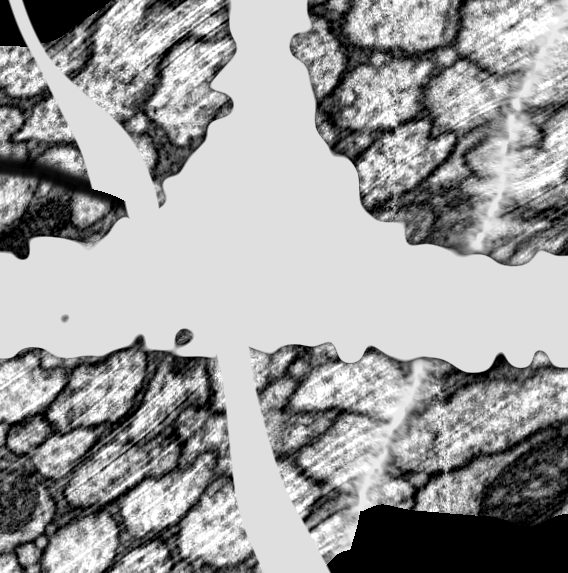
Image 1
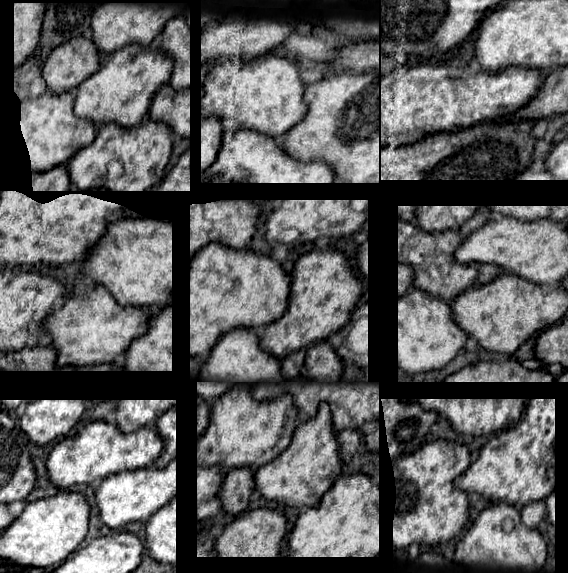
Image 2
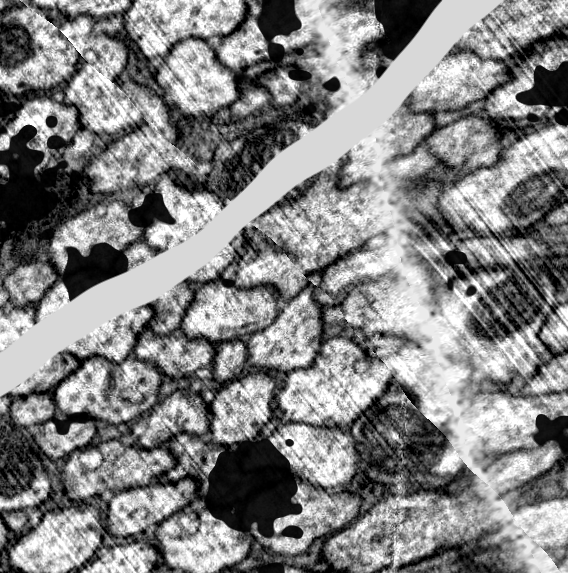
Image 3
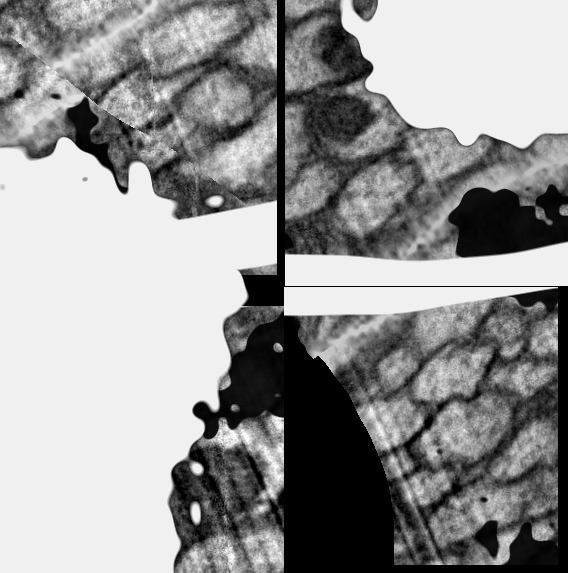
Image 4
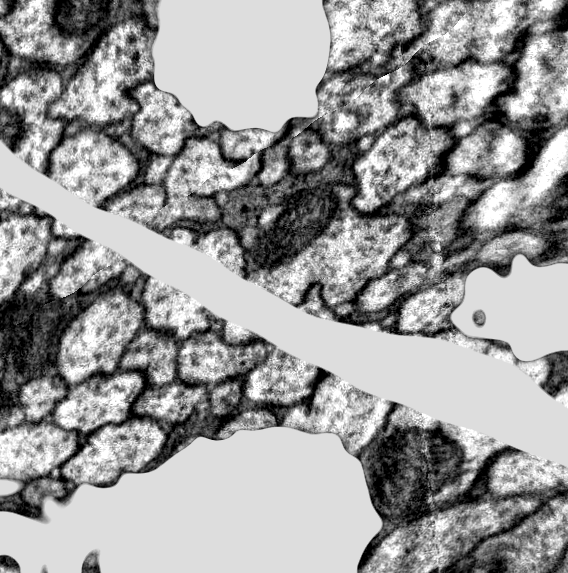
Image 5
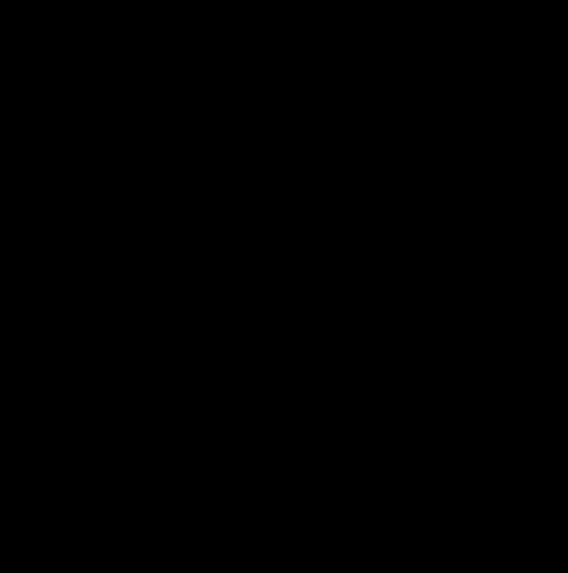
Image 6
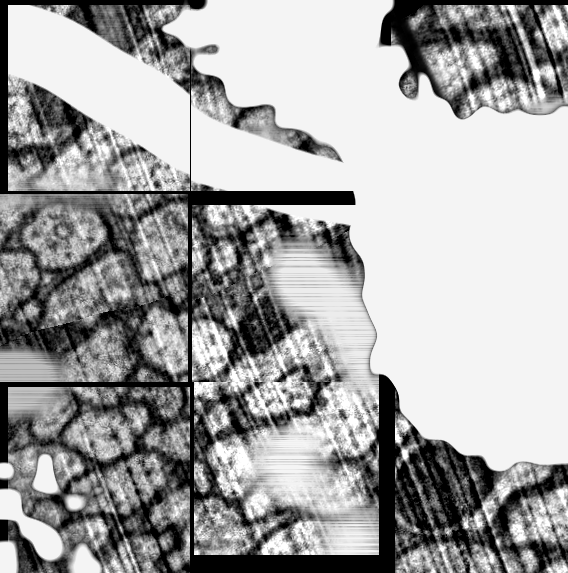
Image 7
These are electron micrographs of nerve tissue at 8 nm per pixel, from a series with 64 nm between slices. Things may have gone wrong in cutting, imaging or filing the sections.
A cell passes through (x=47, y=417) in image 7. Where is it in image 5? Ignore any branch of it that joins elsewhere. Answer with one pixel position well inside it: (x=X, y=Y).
(x=39, y=396)

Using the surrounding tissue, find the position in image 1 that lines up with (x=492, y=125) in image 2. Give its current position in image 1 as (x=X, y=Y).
(x=537, y=438)

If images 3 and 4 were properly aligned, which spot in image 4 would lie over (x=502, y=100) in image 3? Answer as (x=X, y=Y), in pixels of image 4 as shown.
(x=256, y=45)

